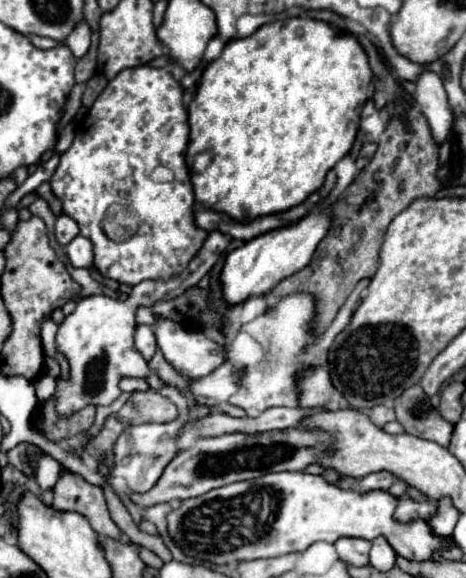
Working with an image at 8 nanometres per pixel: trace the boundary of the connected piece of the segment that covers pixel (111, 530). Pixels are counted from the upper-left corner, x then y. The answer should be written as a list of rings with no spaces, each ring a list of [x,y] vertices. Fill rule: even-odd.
[[[63,471],[53,491],[55,491],[53,497],[55,509],[81,513],[95,529],[95,533],[101,537],[113,537],[113,539],[119,537],[121,531],[109,515],[103,489],[99,485],[91,485],[81,475]]]

